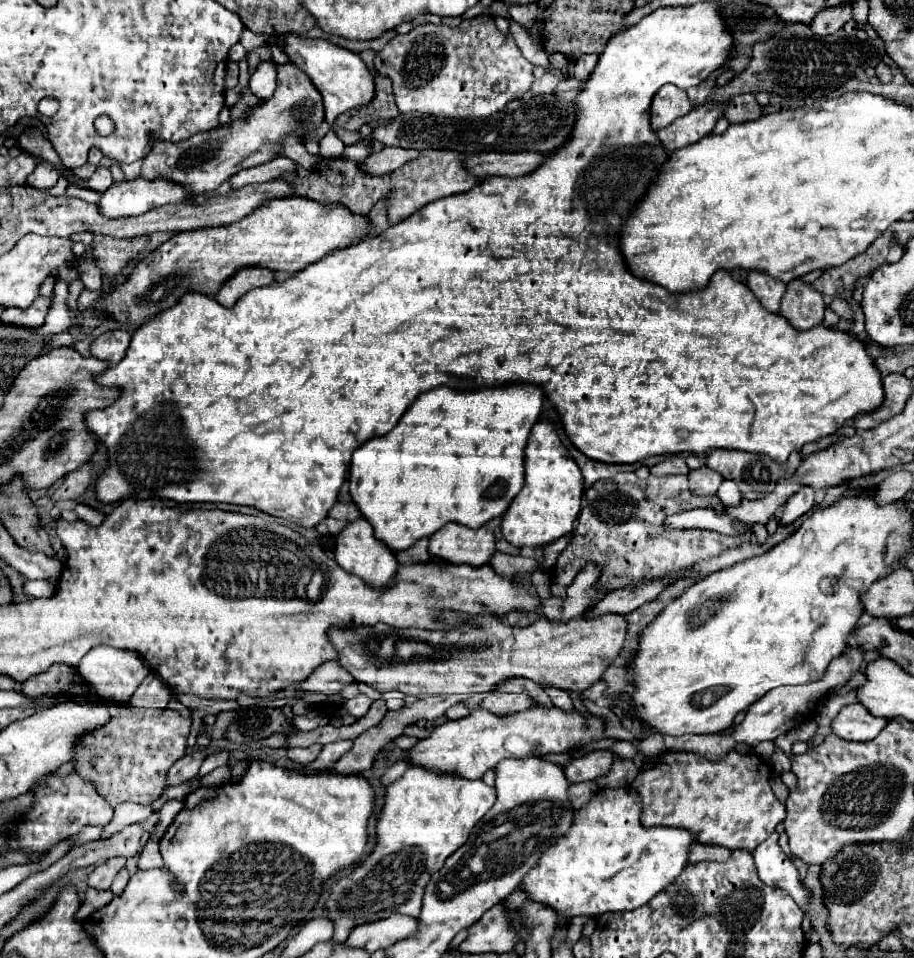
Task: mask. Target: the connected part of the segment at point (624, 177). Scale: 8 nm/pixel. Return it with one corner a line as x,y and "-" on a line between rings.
703,1
703,3
695,3
695,5
687,5
687,7
659,7
659,9
655,9
653,13
649,13
647,17
643,17
637,25
631,25
631,27
619,31
617,35
613,35
613,39
609,39
609,43
607,43
607,47
605,47
605,51
603,51
603,55
601,55
601,59
599,59
599,63
597,63
597,67
595,67
595,71
593,71
593,75
591,75
591,79
585,83
585,89
583,89
583,91
579,93
579,97
575,99
575,103
577,103
577,123
575,123
575,129
573,129
573,133
571,133
571,139
569,139
559,151
549,153
549,155
545,157
543,165
541,165
537,171
533,171
531,175
515,177
515,179
511,179
511,177
485,177
485,181
481,181
479,185
475,185
473,191
467,191
467,193
461,193
461,195
453,195
453,197
443,197
443,199
437,199
437,201
433,201
433,203
427,203
425,207
421,207
419,211
415,211
415,213
413,213
411,217
407,217
405,221
387,227
381,235
377,235
377,237
367,237
365,241
353,243
353,245
349,245
349,247
345,247
345,249
337,249
337,251
329,253
325,259
321,259
319,263
313,263
313,265
305,267
303,271
299,271
297,275
289,277
285,283
273,281
269,287
261,287
261,289
249,291
249,293
243,295
231,309
225,309
225,307
219,305
215,299
209,299
209,297
205,297
205,295
183,295
183,297
177,301
175,307
169,307
169,309
157,313
149,323
143,323
143,325
133,333
131,345
129,345
129,351
127,351
125,359
123,359
121,363
109,365
109,369
97,377
97,383
101,383
101,385
105,385
105,387
117,387
117,389
121,389
121,395
117,397
117,401
115,401
113,405
103,407
103,409
93,409
93,411
89,411
89,413
85,415
85,425
87,425
87,429
89,429
89,431
105,445
105,449
107,449
107,469
99,475
99,479
97,479
97,483
95,483
97,499
99,499
101,503
105,503
105,505
107,505
107,503
121,503
121,501
125,501
125,499
129,499
129,497
135,497
135,499
153,499
153,495
159,497
159,499
175,501
175,503
233,503
233,505
255,507
255,509
259,509
259,511
263,511
263,513
267,513
267,515
279,517
287,521
295,521
295,523
301,525
301,527
315,527
317,523
321,523
321,521
327,517
329,509
331,509
333,503
337,501
337,493
339,493
339,489
341,489
341,485
343,485
343,481
345,481
345,473
347,473
347,469
349,469
351,453
353,453
357,447
361,447
361,443
365,443
365,441
369,441
369,439
373,439
373,437
381,437
381,435
385,435
387,431
391,431
393,425
397,425
397,421
401,419
401,415
407,411
407,407
417,399
417,395
421,395
421,393
425,393
425,391
431,391
431,389
437,389
437,387
441,387
441,385
453,385
453,387
457,387
457,379
471,379
471,381
475,381
475,387
501,387
501,385
505,385
505,383
529,383
529,385
541,387
543,393
545,393
545,397
547,397
547,399
553,403
553,407
557,409
559,419
561,419
561,423
563,423
563,429
565,429
567,437
571,439
571,443
573,443
583,455
587,455
587,457
593,459
593,461
601,461
601,463
629,463
629,465
631,465
631,463
641,463
641,461
647,459
647,457
667,455
667,453
707,453
709,449
737,449
737,451
765,453
765,455
770,456
773,461
777,461
777,463
781,464
787,461
787,458
793,451
801,451
805,443
811,443
811,441
817,441
817,439
821,439
821,437
833,435
847,419
851,419
851,417
855,417
855,415
859,415
859,413
869,413
869,411
877,409
877,407
883,403
881,375
879,375
879,371
877,371
873,359
867,355
865,345
863,345
861,341
853,339
849,333
839,331
839,329
829,329
829,327
825,327
825,325
817,325
817,327
813,327
813,329
809,329
809,331
795,331
795,329
787,323
785,317
781,317
781,315
777,315
777,313
767,313
767,311
757,303
757,299
753,297
751,289
749,289
747,285
735,281
735,279
729,275
729,271
717,271
717,273
711,277
713,281
711,281
703,291
695,291
695,293
669,293
669,291
665,291
663,287
659,287
659,285
655,285
655,283
649,283
649,281
643,281
643,279
637,279
635,275
631,275
631,271
627,269
625,261
621,259
621,251
615,247
615,245
617,245
617,231
615,231
615,229
621,229
621,223
623,223
625,217
631,213
631,207
645,195
647,185
659,175
661,165
663,165
663,163
667,161
667,157
669,157
667,151
663,149
661,141
657,139
657,135
655,135
655,133
651,131
651,127
649,127
649,105
651,105
651,97
657,93
657,89
659,89
661,85
667,85
667,83
671,83
671,85
675,85
675,87
679,87
679,89
683,89
683,91
687,91
689,87
699,85
699,83
701,83
703,79
707,79
713,71
717,71
717,69
721,69
721,67
725,65
725,61
729,59
731,51
733,51
733,37
729,35
727,27
725,27
725,21
723,21
721,5
719,5
719,3
715,3
715,1

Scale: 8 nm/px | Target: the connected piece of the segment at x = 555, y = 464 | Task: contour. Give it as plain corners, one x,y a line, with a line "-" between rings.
547,421
533,425
525,447
525,485
501,517
501,533
515,547
545,547
569,535
581,511
583,475

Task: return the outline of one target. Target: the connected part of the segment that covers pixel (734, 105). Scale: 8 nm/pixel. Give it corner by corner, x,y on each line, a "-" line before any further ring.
737,95
737,97
733,97
733,101
729,101
723,115
731,123
745,123
745,121
761,117
763,109
757,105
755,95

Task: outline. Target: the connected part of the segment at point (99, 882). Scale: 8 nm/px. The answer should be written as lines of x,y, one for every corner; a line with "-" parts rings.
113,857
113,859
107,859
105,863
97,865
95,871
89,875
89,881
87,881
89,887
93,887
93,889
109,889
115,875
119,873
119,869
125,867
125,861
127,859
123,859
123,857

